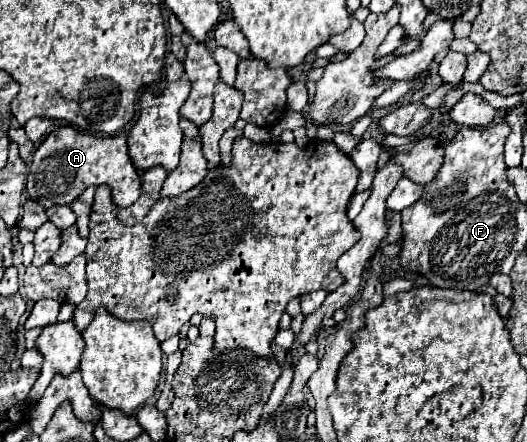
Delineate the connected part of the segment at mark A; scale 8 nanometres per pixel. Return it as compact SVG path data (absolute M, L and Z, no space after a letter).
M59 127L49 133L29 165L27 193L43 209L53 205L71 205L87 187L107 185L111 189L113 203L119 209L131 207L141 195L141 177L127 155L127 141L123 135L115 137L95 137L79 133L73 127Z

